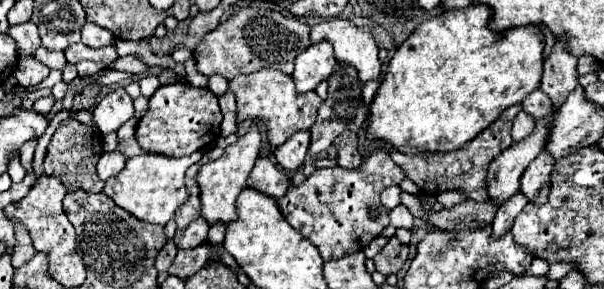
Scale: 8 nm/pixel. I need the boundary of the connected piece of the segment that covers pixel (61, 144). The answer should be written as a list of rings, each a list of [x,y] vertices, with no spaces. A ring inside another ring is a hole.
[[[68,118],[58,126],[48,144],[48,152],[44,158],[44,174],[58,176],[60,182],[66,186],[66,190],[84,188],[90,194],[102,192],[104,182],[96,174],[96,162],[100,156],[102,156],[102,134],[98,132],[98,128]]]

